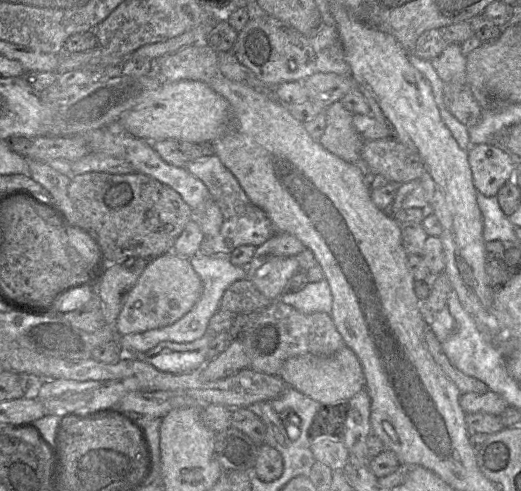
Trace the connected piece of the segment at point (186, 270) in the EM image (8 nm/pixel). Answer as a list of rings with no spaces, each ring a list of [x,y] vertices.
[[[174,253],[152,259],[126,296],[115,328],[120,334],[132,334],[169,326],[194,307],[201,292],[202,281],[193,269],[190,259]]]

